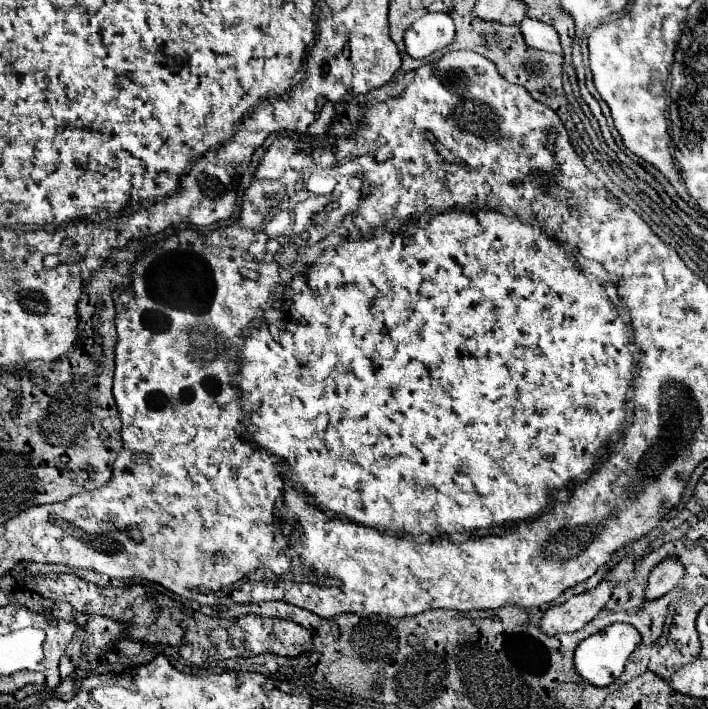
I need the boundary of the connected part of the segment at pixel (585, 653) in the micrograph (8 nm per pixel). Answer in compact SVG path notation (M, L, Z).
M612 623L602 631L590 635L576 647L576 655L574 655L576 671L582 675L582 679L590 681L592 685L606 687L622 675L626 661L632 655L632 651L638 647L638 643L640 643L640 633L636 631L636 627L628 623Z

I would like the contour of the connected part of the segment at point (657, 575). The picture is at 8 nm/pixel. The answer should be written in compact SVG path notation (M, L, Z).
M668 557L664 561L660 561L648 579L648 587L646 587L646 597L648 599L658 599L662 595L666 595L668 591L672 591L680 579L684 577L684 567L680 563L680 559L676 557Z

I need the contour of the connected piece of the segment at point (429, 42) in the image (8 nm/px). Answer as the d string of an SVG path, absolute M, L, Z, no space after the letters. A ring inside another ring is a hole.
M426 13L406 31L406 53L424 59L434 51L448 47L454 39L454 23L446 13Z

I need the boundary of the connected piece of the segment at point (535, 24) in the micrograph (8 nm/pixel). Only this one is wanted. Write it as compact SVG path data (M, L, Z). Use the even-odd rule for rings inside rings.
M528 17L520 23L520 31L524 35L524 41L530 47L540 49L540 51L550 51L550 53L562 53L560 37L552 25Z

